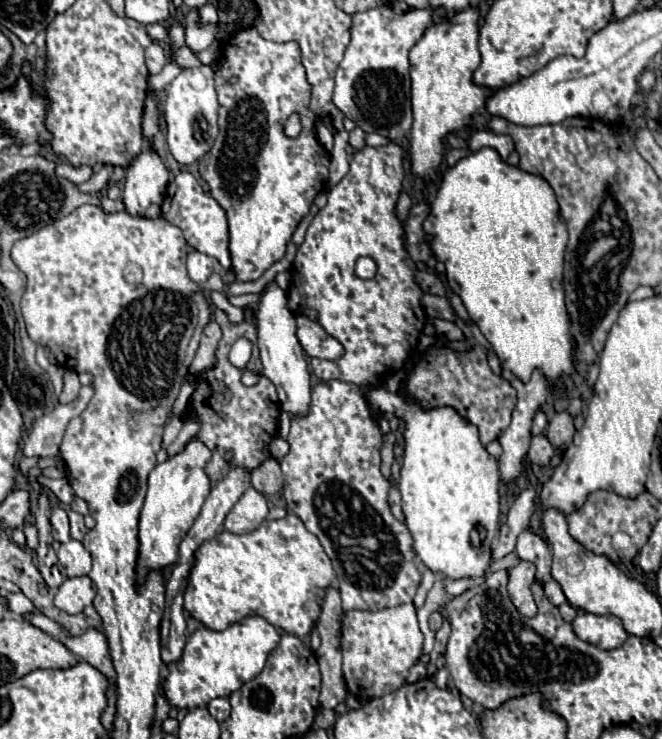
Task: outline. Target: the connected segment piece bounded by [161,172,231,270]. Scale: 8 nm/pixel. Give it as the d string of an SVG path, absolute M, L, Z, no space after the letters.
M181 172L175 176L175 180L169 186L169 192L161 204L161 216L181 228L187 244L197 250L203 252L207 256L213 256L221 262L223 268L231 268L231 256L227 250L229 244L229 234L227 234L227 218L225 218L225 210L213 200L211 194L203 192L203 188L199 186L199 182L195 180L193 174L189 172Z

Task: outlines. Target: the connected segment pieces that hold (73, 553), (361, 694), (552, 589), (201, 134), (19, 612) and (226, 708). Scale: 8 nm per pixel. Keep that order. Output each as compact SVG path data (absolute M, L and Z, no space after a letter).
M69 540L67 544L61 544L61 548L57 550L57 558L61 574L65 578L85 576L91 570L91 556L79 540Z
M399 604L377 612L351 610L343 614L341 652L343 676L347 688L359 700L371 700L403 686L409 668L419 660L423 648L423 634L417 624L417 610L413 604Z
M553 578L547 584L543 584L543 588L545 588L545 596L551 600L551 604L561 606L563 602L567 602L567 598L563 596L563 590L559 588L559 584Z
M211 66L201 68L185 68L169 86L165 94L165 122L167 122L167 144L173 154L173 158L179 164L193 164L201 160L213 146L217 138L217 94L215 94L215 82L213 82L213 70Z
M9 592L9 594L5 594L5 598L7 598L7 604L9 604L9 612L11 612L11 616L15 616L15 618L37 612L35 606L33 606L33 602L31 602L29 598L25 598L21 592L19 592L19 594L11 594L11 592Z
M215 698L209 702L208 710L217 718L217 722L223 722L230 716L231 705L227 698Z

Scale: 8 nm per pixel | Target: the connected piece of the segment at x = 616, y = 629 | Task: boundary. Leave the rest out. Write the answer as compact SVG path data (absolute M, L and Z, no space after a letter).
M581 612L573 620L573 630L581 640L603 650L619 648L629 636L617 616L595 616L589 612Z

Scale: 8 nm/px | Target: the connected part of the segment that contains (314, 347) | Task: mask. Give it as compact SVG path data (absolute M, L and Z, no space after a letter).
M297 316L297 340L307 352L307 356L323 358L323 360L335 360L343 354L343 346L331 338L317 322Z

